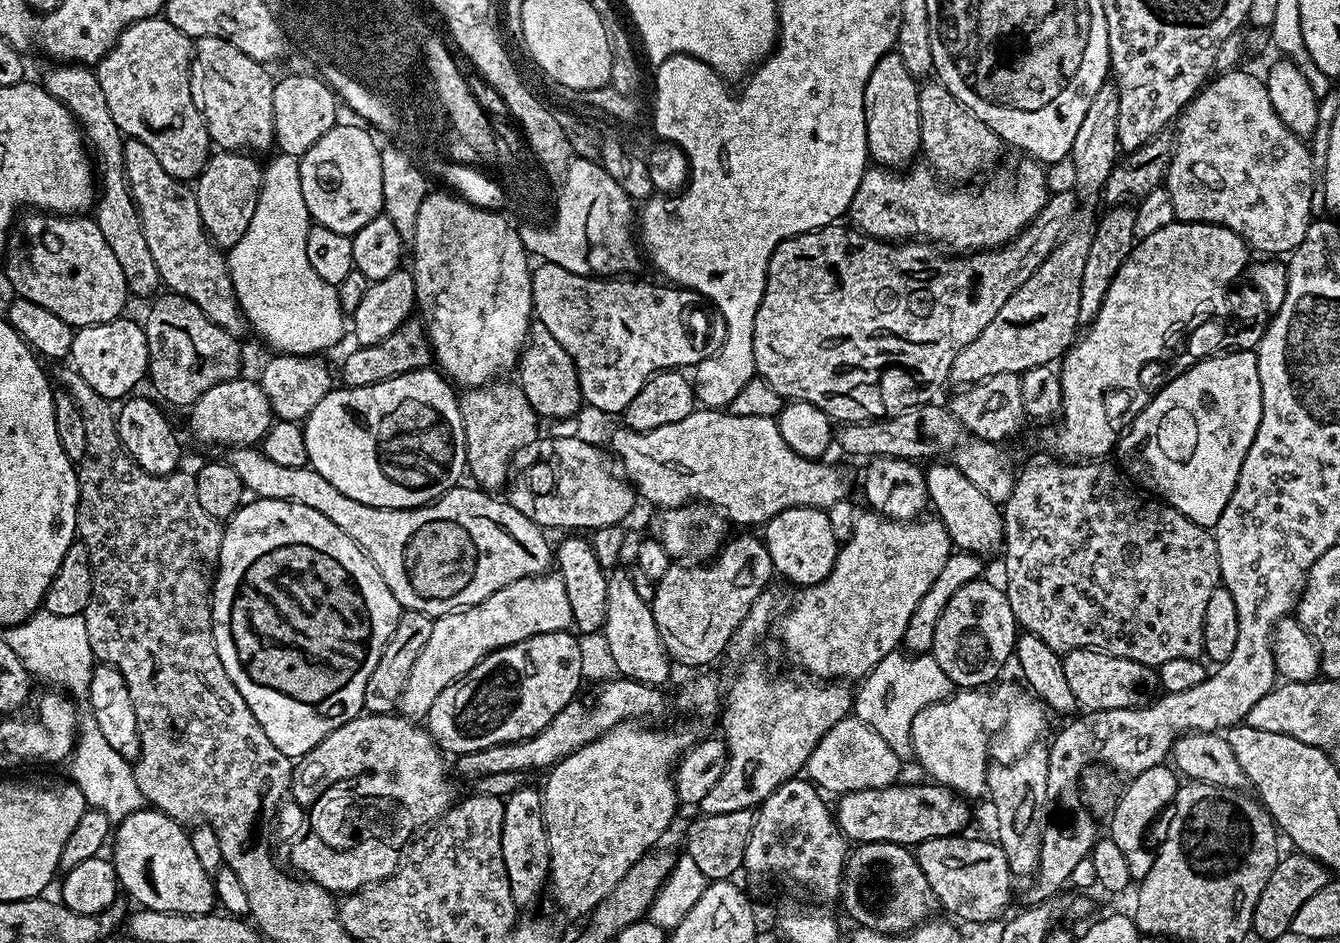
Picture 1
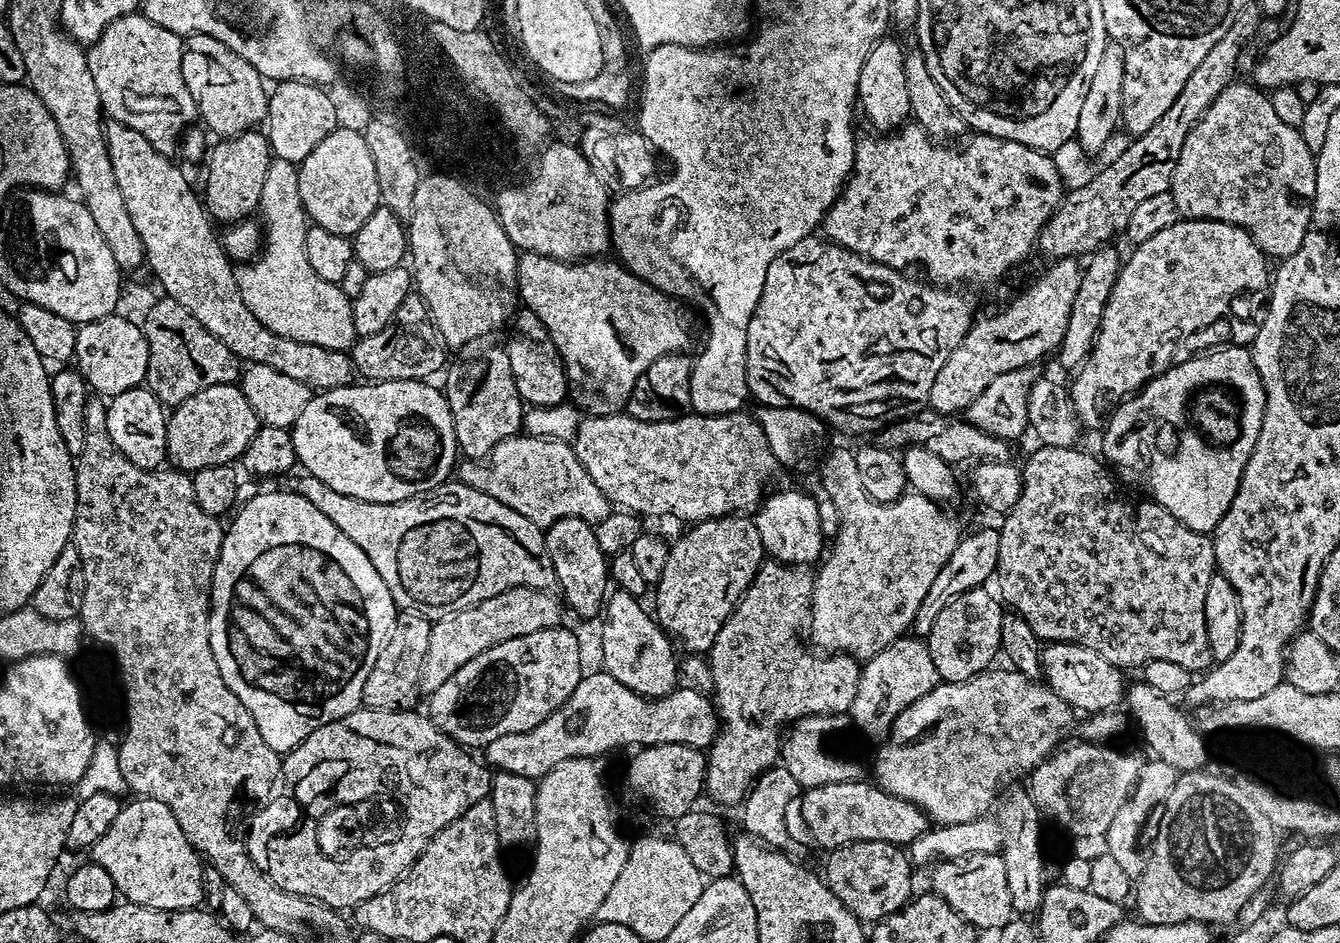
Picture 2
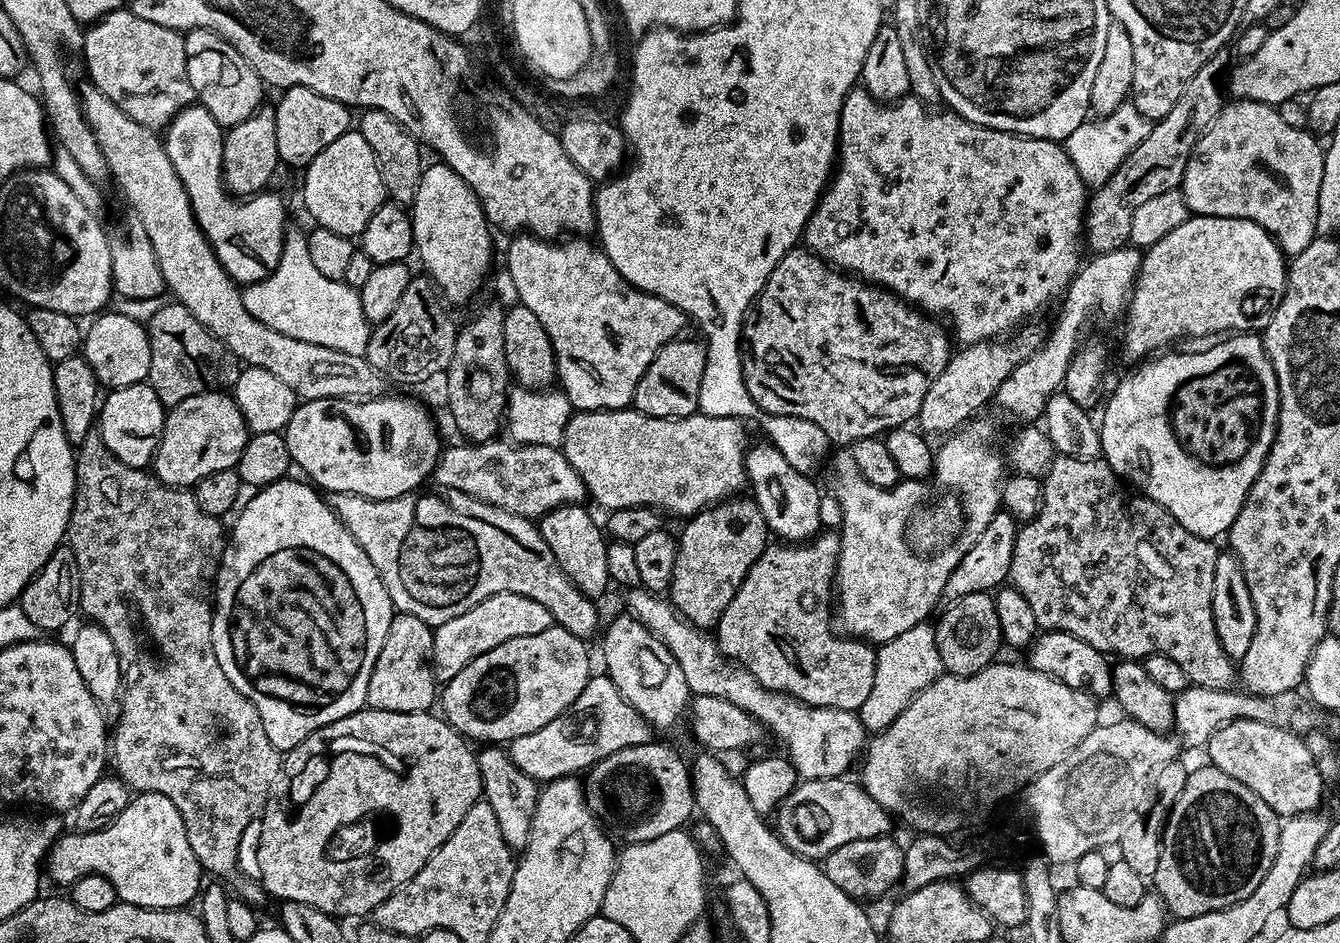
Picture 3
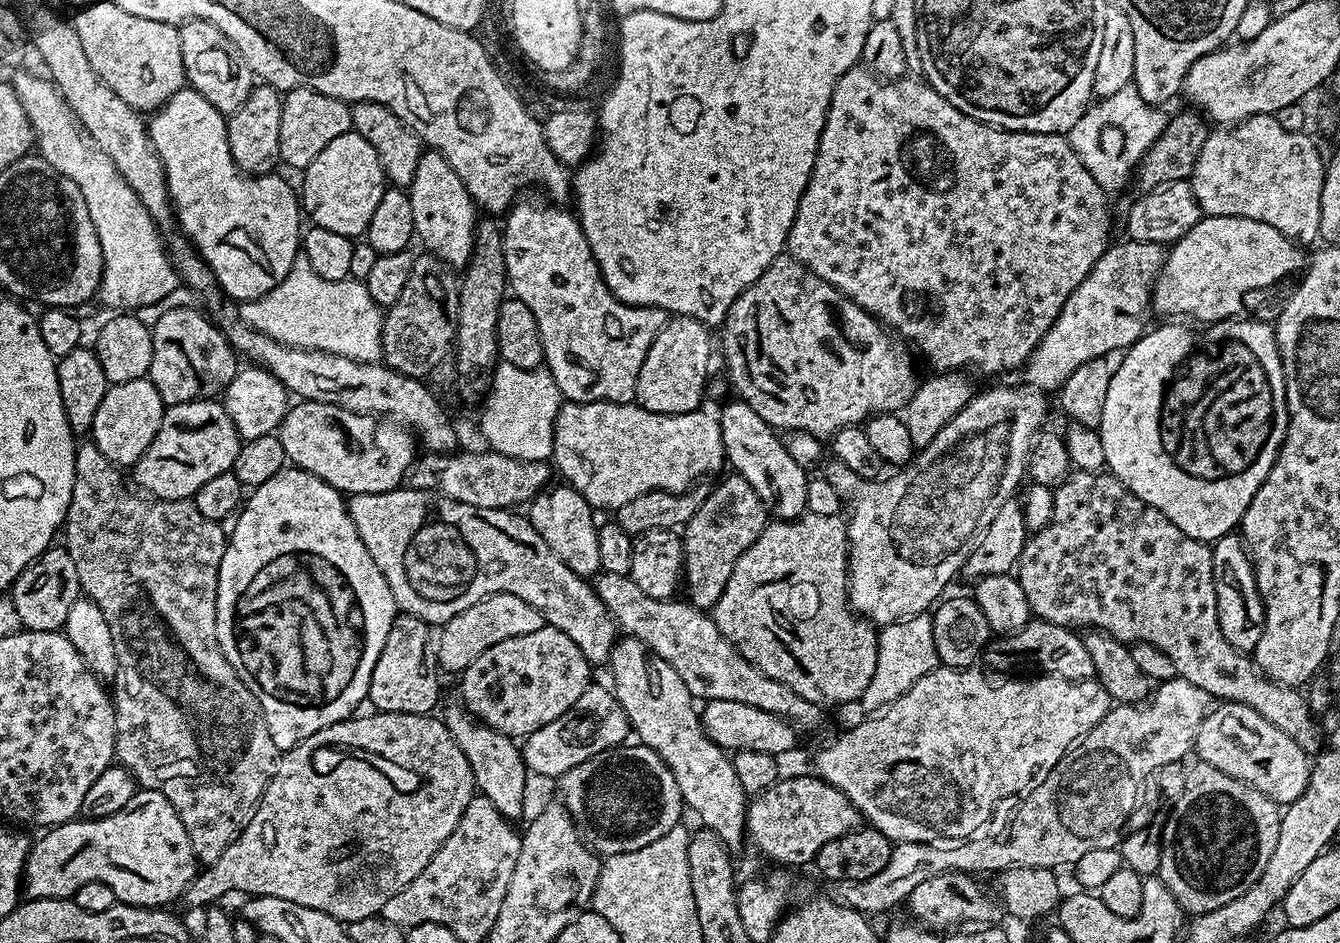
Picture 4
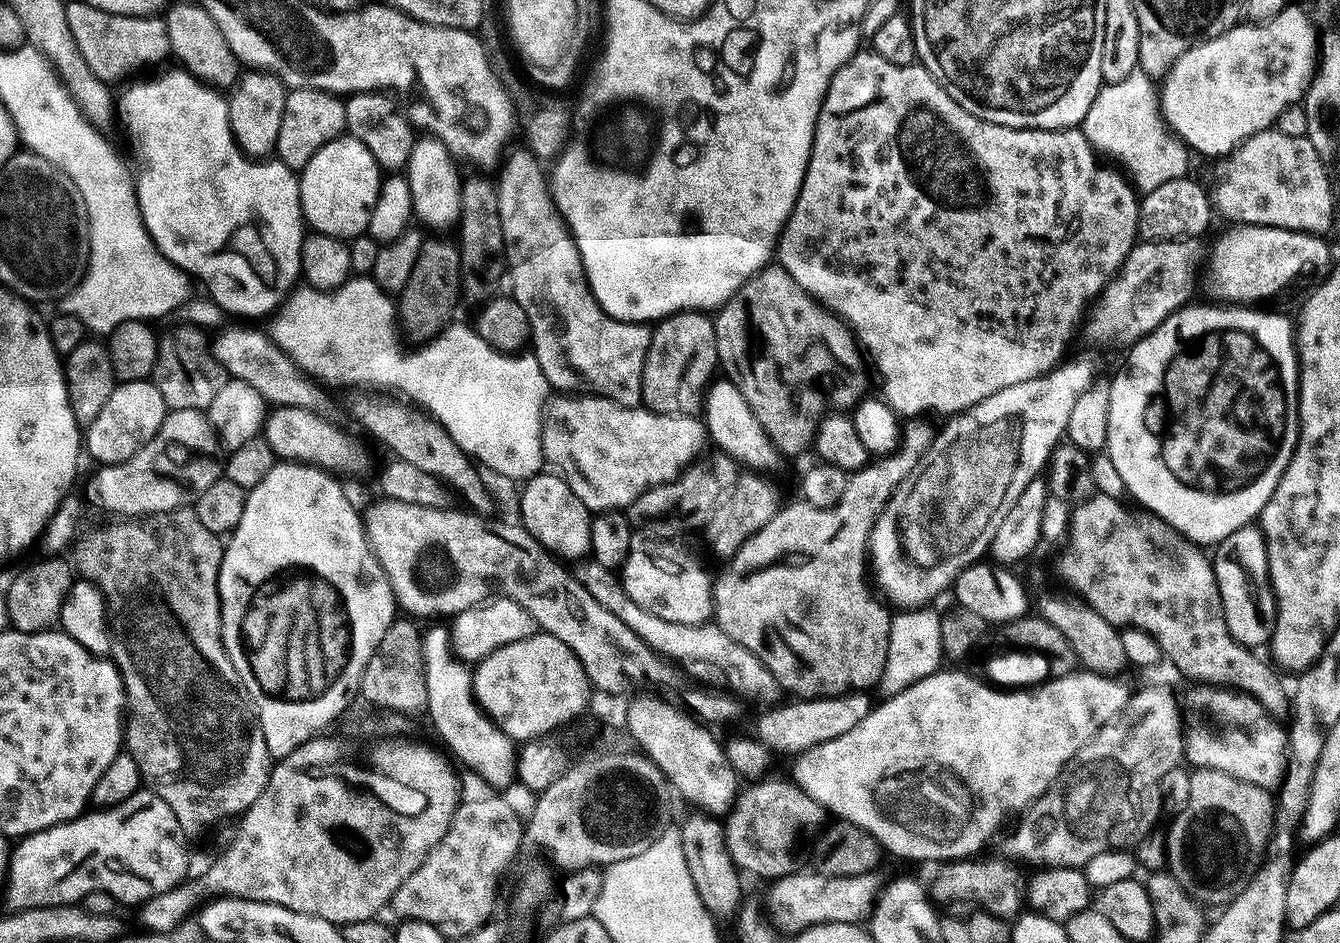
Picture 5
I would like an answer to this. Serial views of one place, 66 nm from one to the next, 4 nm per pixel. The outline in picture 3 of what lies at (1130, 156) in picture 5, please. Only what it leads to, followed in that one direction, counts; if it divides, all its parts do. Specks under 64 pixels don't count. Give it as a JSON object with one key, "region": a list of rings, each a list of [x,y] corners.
{"region":[[[1130,102],[1097,120],[1100,121],[1086,120],[1064,141],[1074,168],[1078,170],[1084,184],[1090,188],[1104,185],[1113,176],[1114,170],[1137,148],[1142,139],[1146,138],[1152,125]]]}

